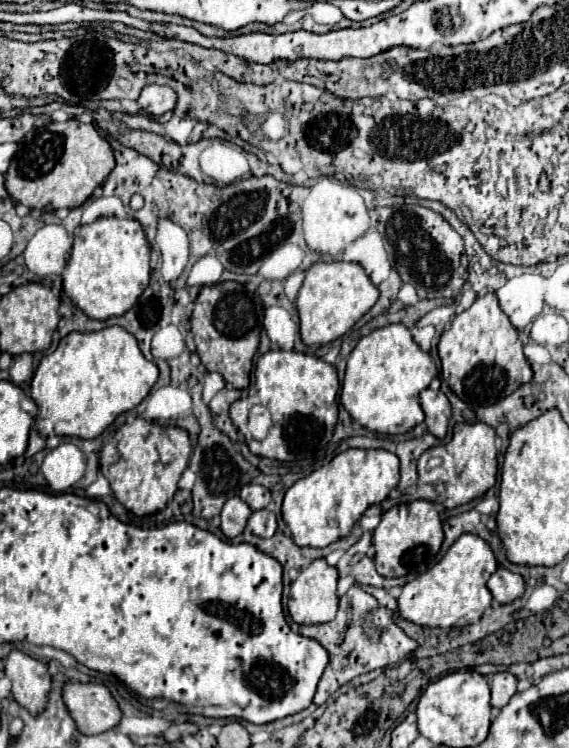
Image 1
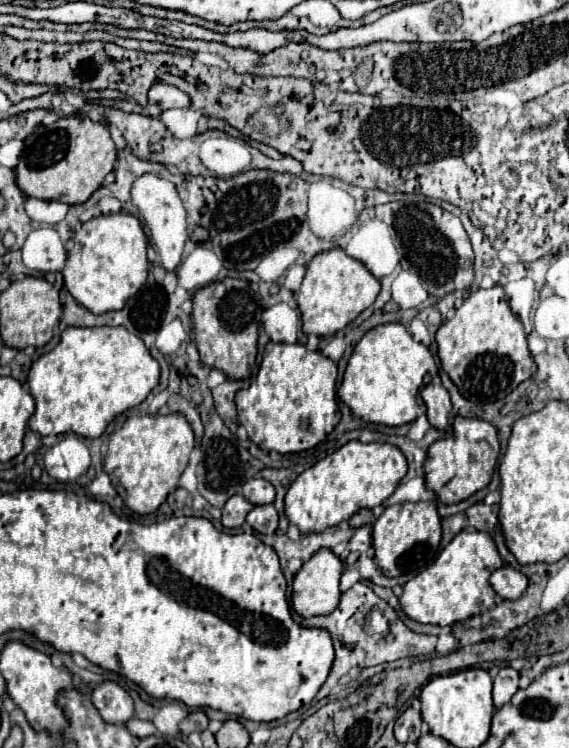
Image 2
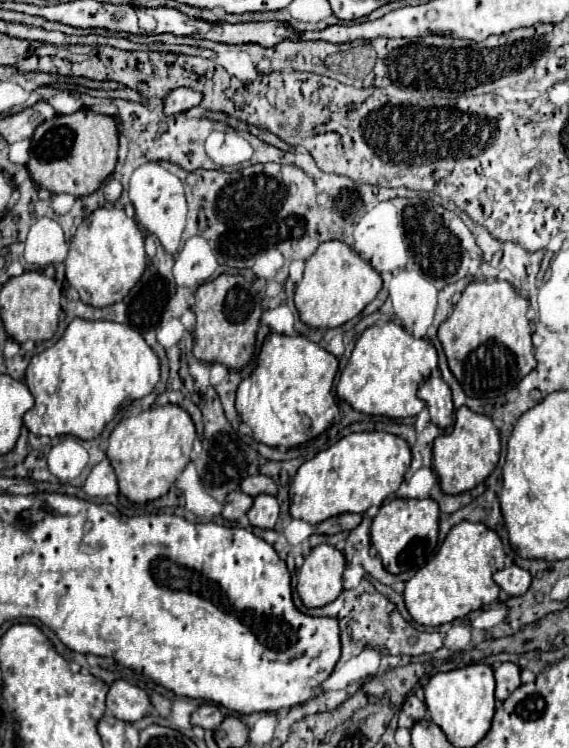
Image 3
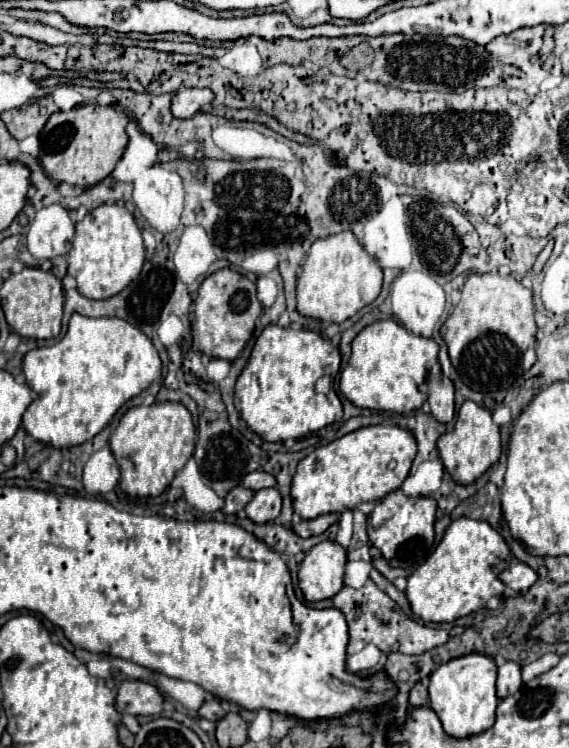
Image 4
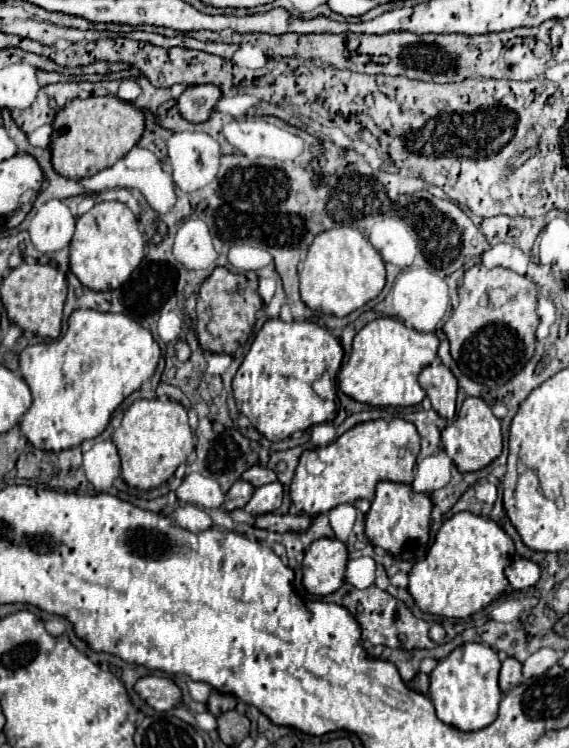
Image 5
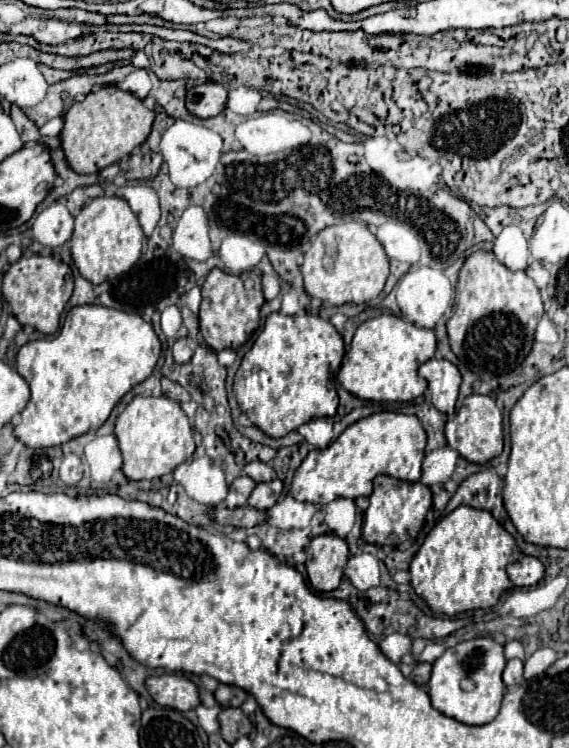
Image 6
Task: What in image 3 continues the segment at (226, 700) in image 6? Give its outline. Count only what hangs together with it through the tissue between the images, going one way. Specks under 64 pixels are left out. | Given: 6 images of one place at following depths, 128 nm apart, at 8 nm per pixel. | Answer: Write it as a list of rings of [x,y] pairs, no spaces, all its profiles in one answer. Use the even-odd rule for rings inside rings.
[[[200,704],[190,716],[190,724],[192,726],[202,726],[204,730],[206,728],[210,728],[210,730],[218,728],[222,720],[224,720],[224,714],[214,704]]]

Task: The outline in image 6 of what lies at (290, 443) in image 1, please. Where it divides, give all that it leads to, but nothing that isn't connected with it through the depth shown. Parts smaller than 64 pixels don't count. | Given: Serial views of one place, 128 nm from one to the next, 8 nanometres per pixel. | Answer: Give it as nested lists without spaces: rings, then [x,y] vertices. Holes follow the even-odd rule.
[[[272,312],[254,346],[242,358],[234,378],[234,394],[242,412],[270,438],[282,438],[312,418],[334,416],[339,398],[334,388],[326,388],[332,379],[332,364],[340,366],[344,342],[338,330],[320,316],[284,316]]]

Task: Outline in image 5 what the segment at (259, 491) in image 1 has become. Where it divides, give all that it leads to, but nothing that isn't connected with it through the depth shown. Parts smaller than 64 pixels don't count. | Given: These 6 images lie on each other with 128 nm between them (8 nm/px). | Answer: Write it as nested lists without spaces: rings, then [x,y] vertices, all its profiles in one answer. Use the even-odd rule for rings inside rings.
[[[252,466],[244,472],[242,476],[246,482],[250,482],[252,486],[264,486],[264,484],[270,484],[270,482],[276,482],[276,474],[268,468],[262,468],[262,466]]]

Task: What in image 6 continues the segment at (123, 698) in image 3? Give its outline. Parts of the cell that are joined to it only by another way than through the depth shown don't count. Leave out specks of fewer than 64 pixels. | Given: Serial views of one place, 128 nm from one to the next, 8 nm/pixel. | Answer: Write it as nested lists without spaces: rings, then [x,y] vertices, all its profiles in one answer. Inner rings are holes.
[[[162,674],[162,676],[150,676],[144,682],[148,694],[152,700],[160,706],[168,706],[174,710],[192,710],[200,704],[196,686],[178,674]]]

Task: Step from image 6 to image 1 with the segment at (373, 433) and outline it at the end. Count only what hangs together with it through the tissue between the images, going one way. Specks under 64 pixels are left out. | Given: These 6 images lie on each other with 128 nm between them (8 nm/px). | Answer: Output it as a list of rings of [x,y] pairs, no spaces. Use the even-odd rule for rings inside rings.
[[[350,448],[310,476],[288,488],[282,502],[282,518],[292,532],[292,540],[300,546],[326,548],[328,544],[348,536],[360,516],[374,504],[388,498],[400,480],[398,458],[388,450]]]

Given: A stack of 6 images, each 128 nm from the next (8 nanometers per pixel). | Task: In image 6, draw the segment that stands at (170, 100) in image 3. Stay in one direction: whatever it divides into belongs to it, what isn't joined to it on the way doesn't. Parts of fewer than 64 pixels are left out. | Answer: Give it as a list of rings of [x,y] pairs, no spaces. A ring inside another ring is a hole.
[[[204,82],[188,90],[186,108],[198,118],[212,118],[226,108],[228,90],[216,82]]]

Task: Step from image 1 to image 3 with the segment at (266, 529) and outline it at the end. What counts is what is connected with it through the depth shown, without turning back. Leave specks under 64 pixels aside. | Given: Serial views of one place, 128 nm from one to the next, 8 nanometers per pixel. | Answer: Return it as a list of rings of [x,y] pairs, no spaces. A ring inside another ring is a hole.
[[[268,494],[254,498],[254,506],[248,510],[248,520],[256,528],[274,528],[278,520],[278,500]]]

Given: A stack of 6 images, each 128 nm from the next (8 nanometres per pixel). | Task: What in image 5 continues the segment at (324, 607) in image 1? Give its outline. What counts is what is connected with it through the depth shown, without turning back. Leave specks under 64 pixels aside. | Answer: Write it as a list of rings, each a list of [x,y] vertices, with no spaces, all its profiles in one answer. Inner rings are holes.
[[[320,538],[310,544],[302,560],[302,584],[314,596],[336,592],[344,584],[348,562],[346,544],[336,538]]]

